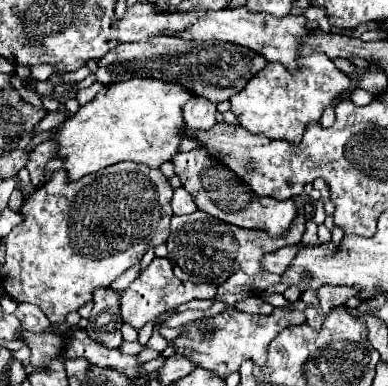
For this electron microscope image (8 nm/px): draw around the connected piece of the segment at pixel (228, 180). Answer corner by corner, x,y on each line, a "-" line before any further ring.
204,147
192,149
190,153
178,153
172,163
174,163
176,175
182,181
182,187
194,197
196,207
220,221
226,221
244,229
266,229
270,235
282,235
286,233
286,229
290,227
292,219
298,213
292,199
282,203
274,197
254,195
254,191
246,183
242,183
242,179
232,175
234,171
222,165
222,161
214,159
208,151
204,151

